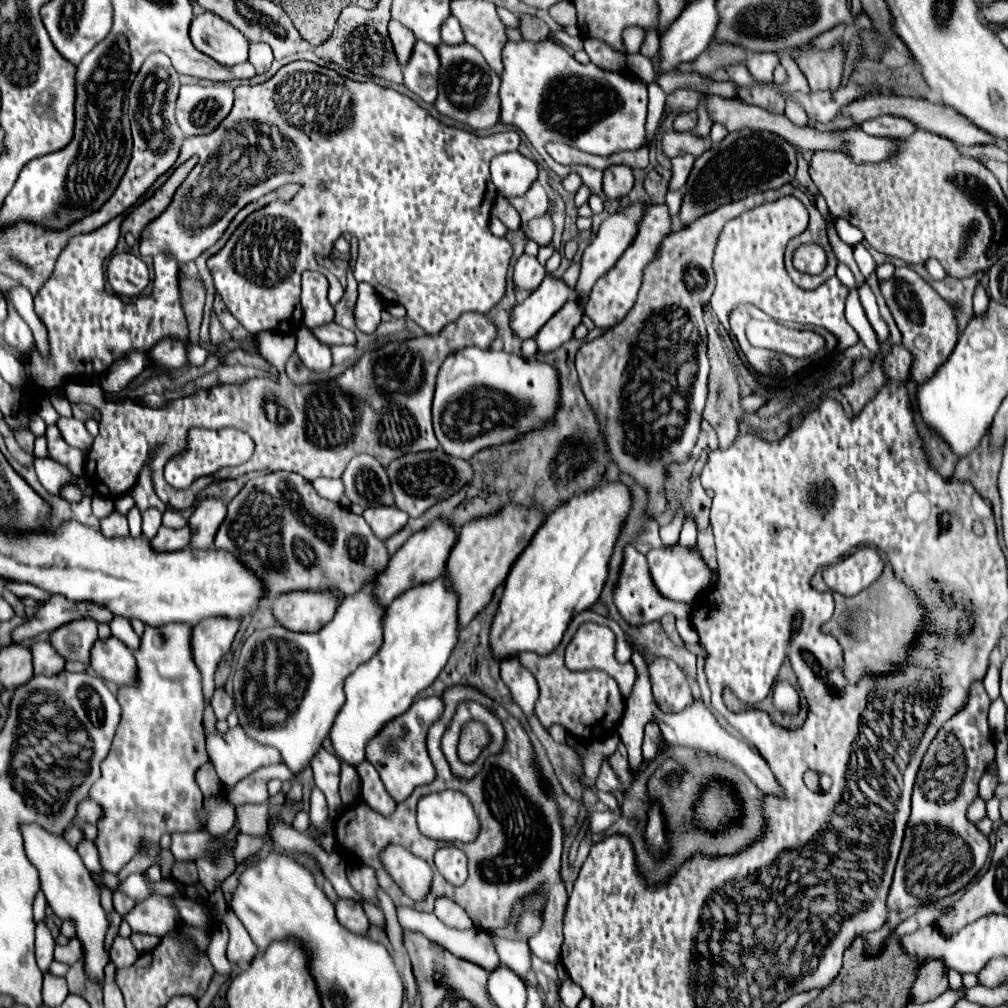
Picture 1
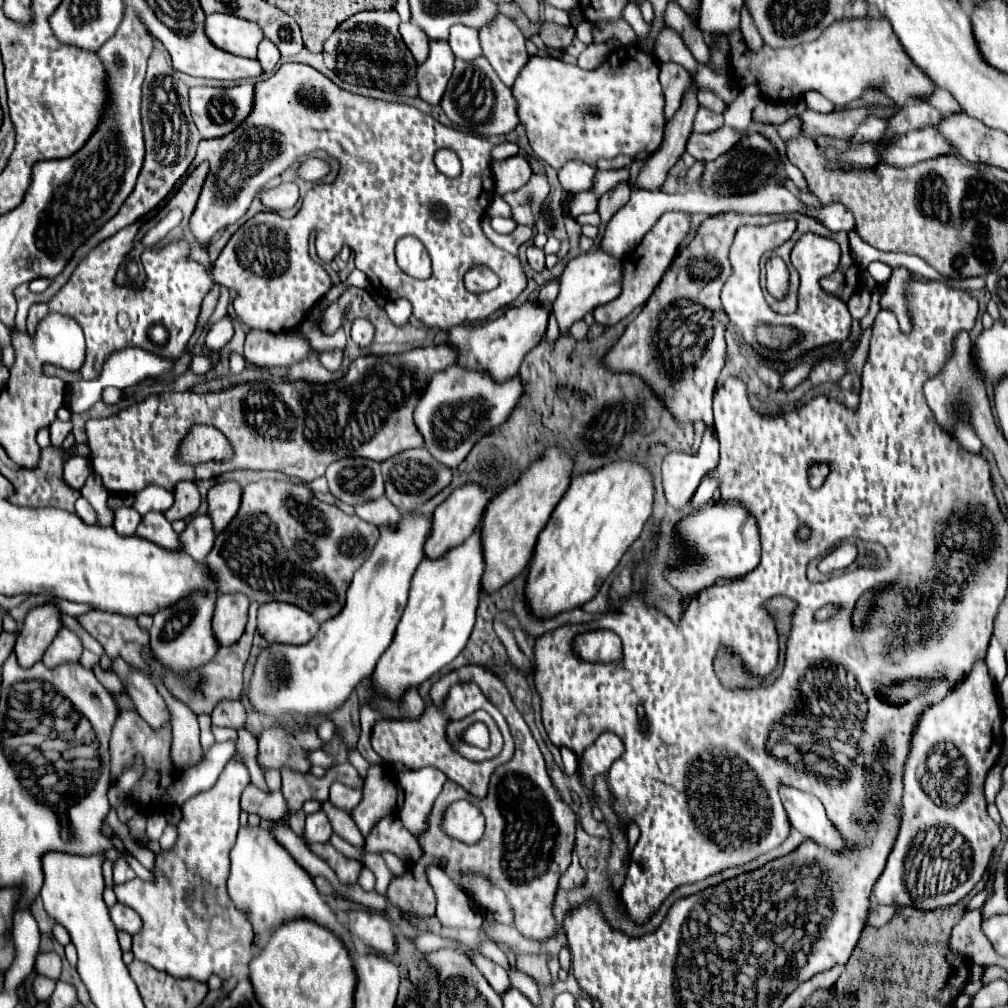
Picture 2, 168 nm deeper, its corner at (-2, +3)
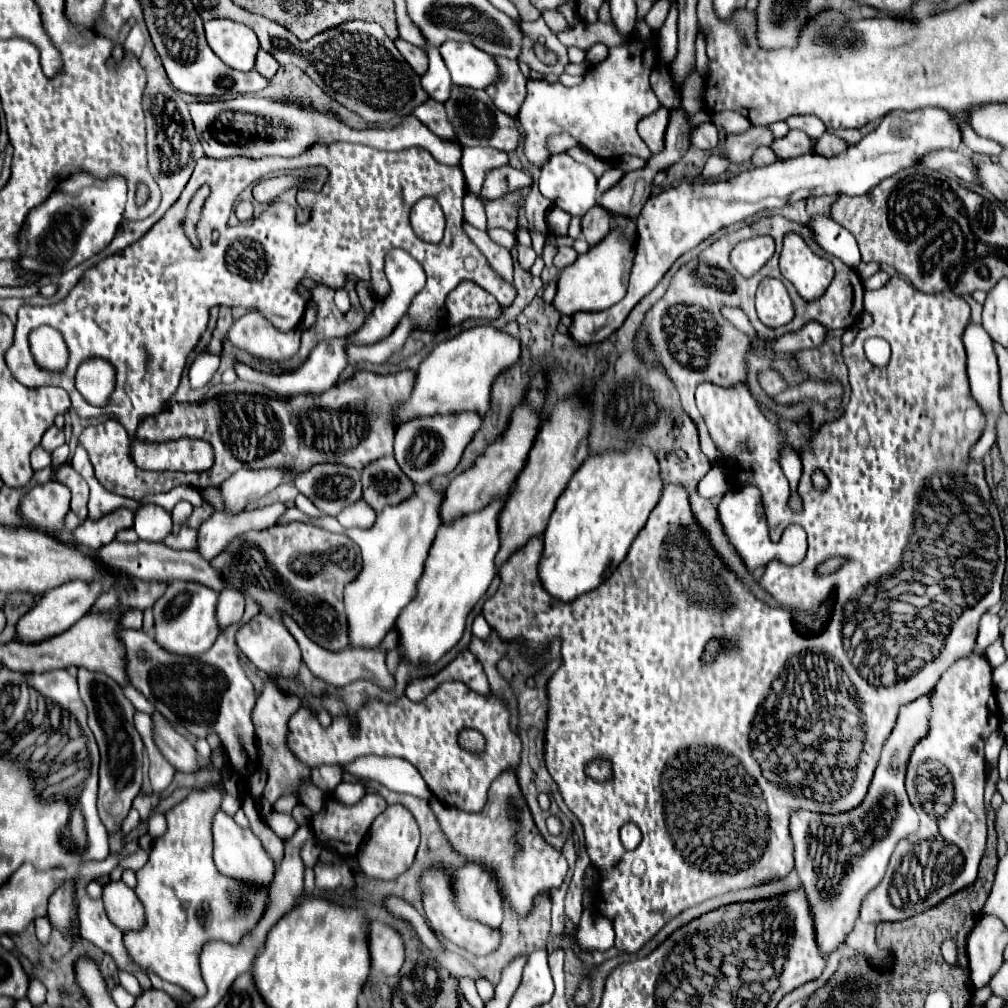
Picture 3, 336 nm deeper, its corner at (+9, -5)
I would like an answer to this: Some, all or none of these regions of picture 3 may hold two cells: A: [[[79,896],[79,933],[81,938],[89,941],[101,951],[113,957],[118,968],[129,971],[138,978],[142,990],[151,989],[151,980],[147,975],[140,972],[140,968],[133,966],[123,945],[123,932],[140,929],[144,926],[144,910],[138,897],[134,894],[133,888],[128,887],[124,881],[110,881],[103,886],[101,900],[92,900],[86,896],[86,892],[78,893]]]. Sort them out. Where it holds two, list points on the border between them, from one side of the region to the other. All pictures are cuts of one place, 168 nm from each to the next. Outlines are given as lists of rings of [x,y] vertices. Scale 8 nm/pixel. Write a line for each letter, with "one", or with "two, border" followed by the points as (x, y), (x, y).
A: two, border (101, 900), (104, 912), (123, 931)

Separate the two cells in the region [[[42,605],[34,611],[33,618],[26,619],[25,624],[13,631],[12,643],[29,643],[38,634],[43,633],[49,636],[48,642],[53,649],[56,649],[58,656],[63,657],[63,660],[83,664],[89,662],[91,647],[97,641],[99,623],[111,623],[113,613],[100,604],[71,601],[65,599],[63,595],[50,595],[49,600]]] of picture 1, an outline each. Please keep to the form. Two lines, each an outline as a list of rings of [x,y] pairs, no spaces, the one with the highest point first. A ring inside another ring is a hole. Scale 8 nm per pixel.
[[[50,595],[39,609],[34,611],[33,618],[26,619],[25,624],[13,631],[12,643],[29,643],[38,634],[48,634],[74,620],[92,618],[98,623],[111,623],[113,613],[97,603],[71,601],[63,595]]]
[[[92,618],[74,620],[48,633],[48,642],[63,660],[85,664],[90,661],[90,650],[97,641],[99,625],[98,620]]]

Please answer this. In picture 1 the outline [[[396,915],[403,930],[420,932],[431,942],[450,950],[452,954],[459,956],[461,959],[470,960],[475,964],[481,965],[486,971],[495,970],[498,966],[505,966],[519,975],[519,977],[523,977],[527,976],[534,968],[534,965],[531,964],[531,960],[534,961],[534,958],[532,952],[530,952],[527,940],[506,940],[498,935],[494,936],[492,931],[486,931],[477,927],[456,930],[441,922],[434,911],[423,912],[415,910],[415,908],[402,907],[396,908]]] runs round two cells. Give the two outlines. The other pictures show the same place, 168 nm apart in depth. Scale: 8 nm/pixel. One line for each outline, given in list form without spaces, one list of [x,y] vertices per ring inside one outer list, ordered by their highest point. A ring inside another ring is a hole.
[[[396,908],[396,915],[399,920],[399,925],[403,930],[420,932],[426,936],[431,942],[438,944],[440,947],[450,950],[455,956],[461,959],[470,960],[475,964],[481,965],[486,971],[495,970],[500,966],[500,959],[497,949],[494,944],[494,933],[477,927],[471,927],[465,930],[456,930],[446,926],[437,916],[434,911],[423,912],[415,910],[415,908]]]
[[[498,935],[494,936],[495,949],[500,959],[500,966],[511,969],[519,977],[527,976],[534,968],[534,961],[528,941],[506,940]]]

